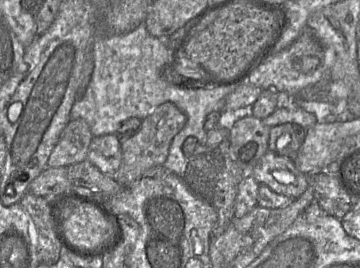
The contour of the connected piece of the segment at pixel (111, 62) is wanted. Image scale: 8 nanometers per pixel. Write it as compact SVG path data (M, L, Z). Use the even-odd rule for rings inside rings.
M144 22L125 34L99 34L89 52L93 62L91 79L83 95L72 106L71 119L84 120L94 137L117 134L124 140L133 135L140 128L141 120L158 106L165 102L174 103L183 110L187 122L174 137L164 165L167 170L183 176L189 163L183 152L185 140L195 137L199 144L206 144L207 115L218 110L225 98L235 90L236 84L210 88L186 85L173 69L174 52L175 49L167 46L164 40L151 35Z

